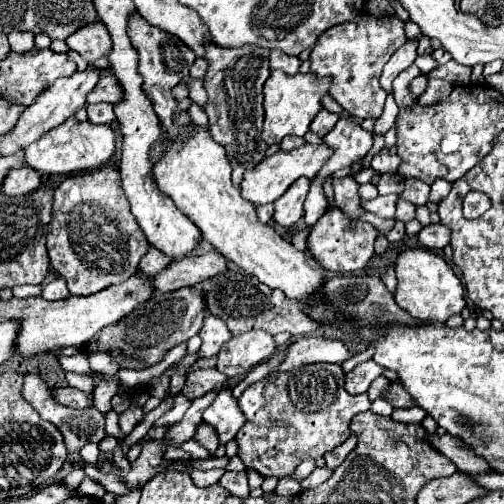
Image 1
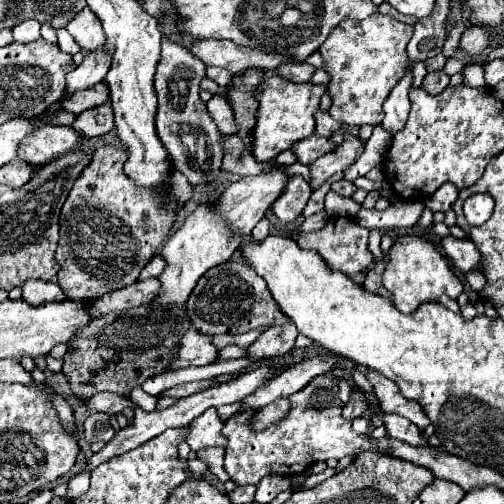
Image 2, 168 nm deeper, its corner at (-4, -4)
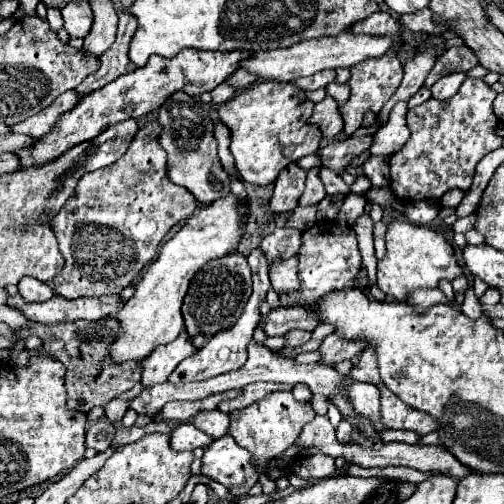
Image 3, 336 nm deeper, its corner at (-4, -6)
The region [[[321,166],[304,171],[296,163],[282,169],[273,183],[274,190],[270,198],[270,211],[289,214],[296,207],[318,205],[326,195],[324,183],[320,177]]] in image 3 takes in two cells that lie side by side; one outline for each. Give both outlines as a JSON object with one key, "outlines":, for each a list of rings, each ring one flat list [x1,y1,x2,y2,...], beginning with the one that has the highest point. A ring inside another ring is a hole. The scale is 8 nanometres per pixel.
{"outlines":[[[291,163,282,169,273,183,274,190,270,198,270,211,279,214,289,214,299,205,304,193,307,171,296,163]],[[314,166,307,171,304,193,299,200,299,206,318,205,326,195,324,183,320,177,321,166]]]}

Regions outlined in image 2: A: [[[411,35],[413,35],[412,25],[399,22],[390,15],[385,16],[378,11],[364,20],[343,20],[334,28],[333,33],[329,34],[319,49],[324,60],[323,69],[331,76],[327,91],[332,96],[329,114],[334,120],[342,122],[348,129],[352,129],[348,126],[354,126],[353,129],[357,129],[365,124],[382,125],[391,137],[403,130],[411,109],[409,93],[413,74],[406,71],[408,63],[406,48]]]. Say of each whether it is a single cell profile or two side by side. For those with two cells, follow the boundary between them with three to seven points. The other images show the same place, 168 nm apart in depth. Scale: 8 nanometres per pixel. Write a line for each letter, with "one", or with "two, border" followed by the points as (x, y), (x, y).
A: two, border (407, 71), (393, 86), (383, 102), (382, 109), (384, 113), (381, 124)

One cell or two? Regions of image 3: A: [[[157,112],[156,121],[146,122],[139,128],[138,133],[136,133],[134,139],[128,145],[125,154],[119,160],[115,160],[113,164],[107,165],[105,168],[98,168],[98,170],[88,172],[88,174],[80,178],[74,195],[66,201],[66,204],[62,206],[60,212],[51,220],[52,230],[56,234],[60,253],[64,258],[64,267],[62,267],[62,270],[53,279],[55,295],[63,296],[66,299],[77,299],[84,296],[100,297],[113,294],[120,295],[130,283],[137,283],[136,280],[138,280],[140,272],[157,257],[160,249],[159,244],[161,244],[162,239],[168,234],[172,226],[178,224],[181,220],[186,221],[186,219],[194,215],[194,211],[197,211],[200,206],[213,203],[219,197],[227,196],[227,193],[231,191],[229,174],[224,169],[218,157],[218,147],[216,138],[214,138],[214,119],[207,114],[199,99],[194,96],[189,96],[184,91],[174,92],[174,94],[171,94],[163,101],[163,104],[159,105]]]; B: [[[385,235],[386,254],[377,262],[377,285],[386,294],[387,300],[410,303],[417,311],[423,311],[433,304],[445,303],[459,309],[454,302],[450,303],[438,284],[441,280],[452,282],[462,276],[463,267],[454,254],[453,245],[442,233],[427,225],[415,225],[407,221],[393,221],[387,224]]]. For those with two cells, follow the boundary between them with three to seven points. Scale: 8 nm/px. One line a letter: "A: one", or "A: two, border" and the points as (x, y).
A: two, border (156, 121), (159, 127), (157, 142), (166, 152), (168, 176), (185, 187), (200, 205)
B: two, border (437, 288), (419, 288), (407, 302)

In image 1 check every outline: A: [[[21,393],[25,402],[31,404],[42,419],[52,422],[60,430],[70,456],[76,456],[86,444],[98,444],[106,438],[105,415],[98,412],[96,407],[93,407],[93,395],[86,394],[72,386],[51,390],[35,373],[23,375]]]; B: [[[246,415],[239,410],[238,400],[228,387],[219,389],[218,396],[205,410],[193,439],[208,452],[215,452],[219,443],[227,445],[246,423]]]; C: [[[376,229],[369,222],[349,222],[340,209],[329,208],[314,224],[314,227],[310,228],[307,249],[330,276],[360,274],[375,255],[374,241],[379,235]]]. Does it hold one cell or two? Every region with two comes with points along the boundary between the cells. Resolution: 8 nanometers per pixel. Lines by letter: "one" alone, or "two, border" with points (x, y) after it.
A: two, border (51, 390), (51, 397), (60, 404), (74, 408), (92, 407)
B: two, border (203, 421), (217, 432), (219, 442)
C: one

